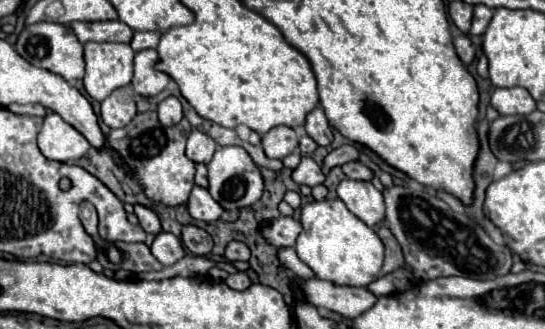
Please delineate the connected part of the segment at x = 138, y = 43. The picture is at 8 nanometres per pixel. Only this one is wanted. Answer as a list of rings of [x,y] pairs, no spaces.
[[[135,32],[133,40],[131,40],[131,48],[137,50],[145,50],[145,48],[157,48],[161,38],[161,32]]]

